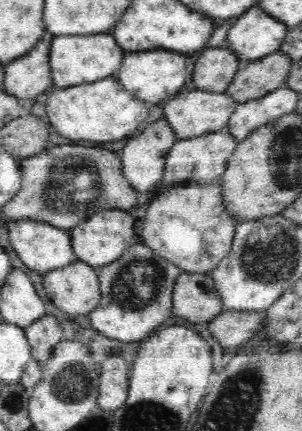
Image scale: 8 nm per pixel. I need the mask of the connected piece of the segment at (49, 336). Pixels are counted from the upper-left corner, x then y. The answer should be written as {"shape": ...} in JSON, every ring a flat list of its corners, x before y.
{"shape":[[48,314,24,328,26,339,31,347,33,359,48,359,53,354,54,346,64,340,64,328,60,322]]}

